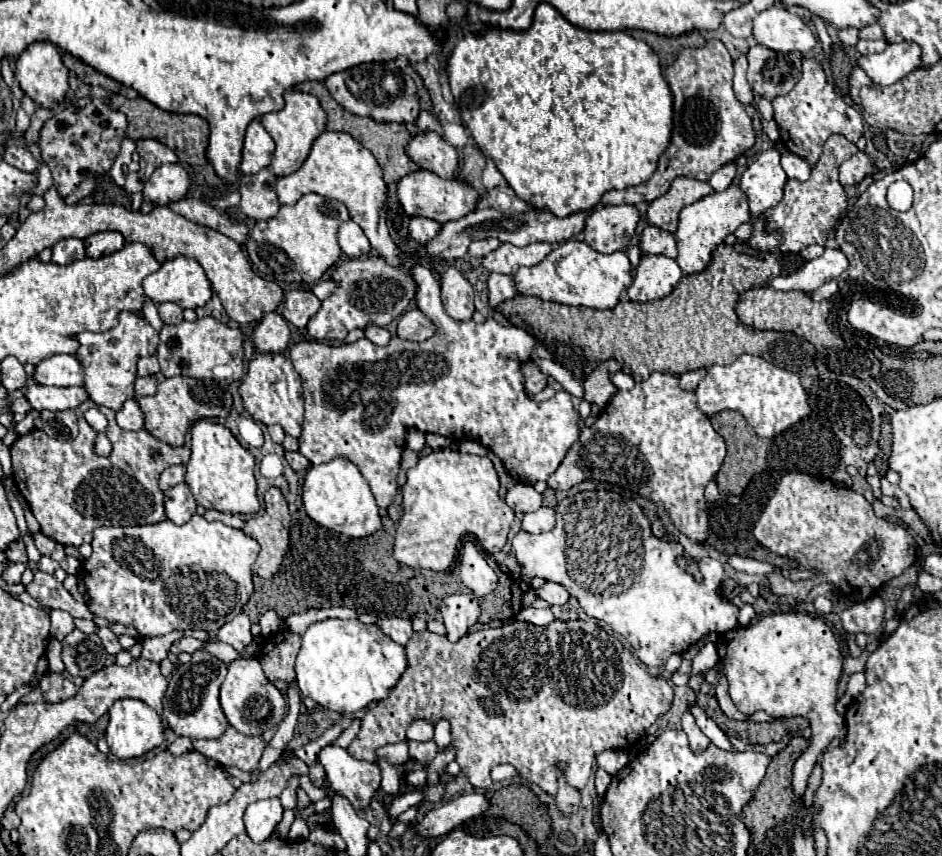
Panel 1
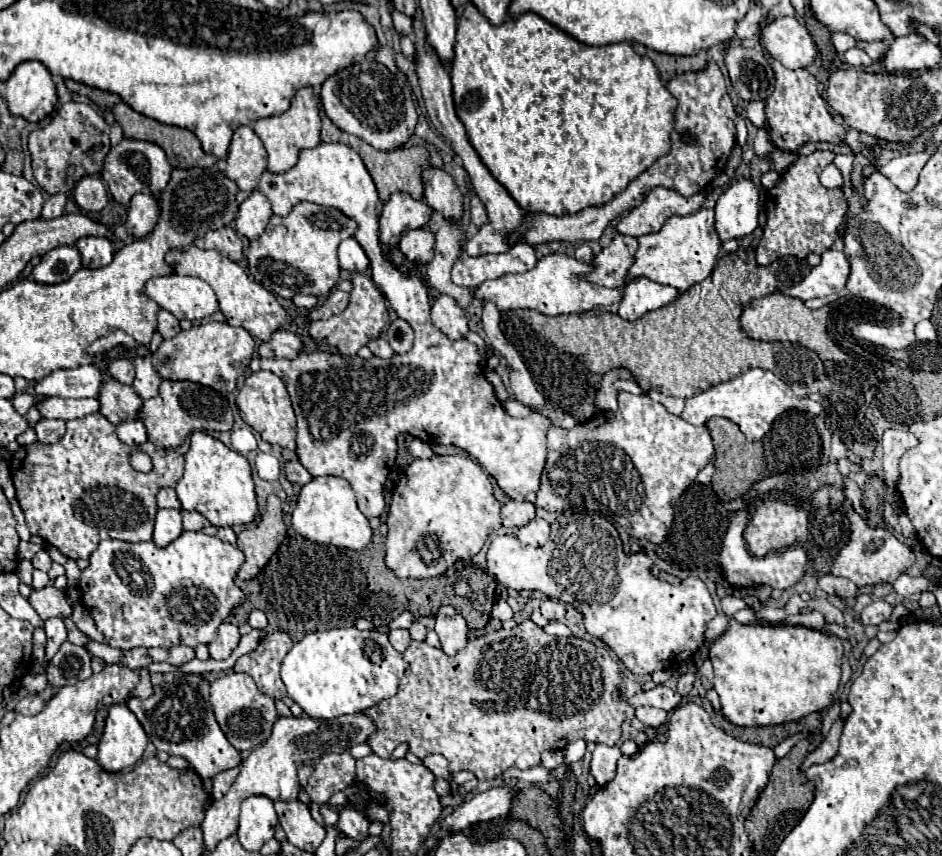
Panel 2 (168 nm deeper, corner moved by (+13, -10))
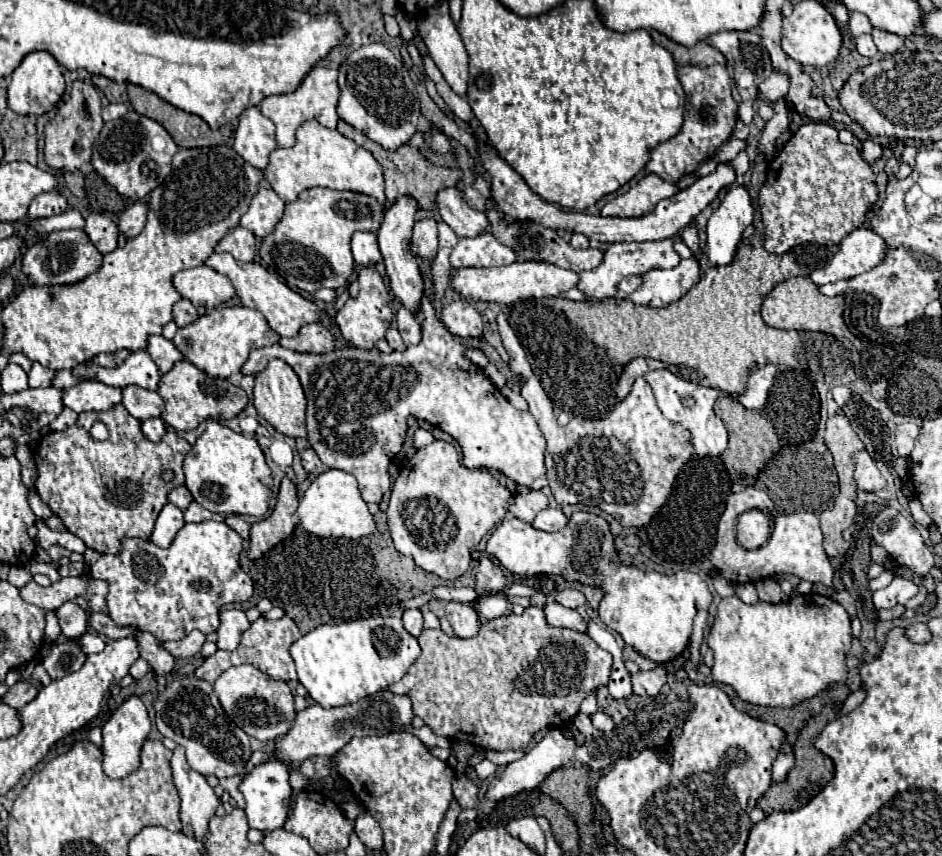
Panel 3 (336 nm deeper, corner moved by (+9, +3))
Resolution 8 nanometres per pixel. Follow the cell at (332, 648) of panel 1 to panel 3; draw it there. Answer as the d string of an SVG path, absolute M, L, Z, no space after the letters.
M372 617L342 625L318 625L294 641L290 653L298 679L308 689L308 695L324 709L330 709L356 703L400 681L408 667L420 657L420 645L418 639L404 629L402 619Z

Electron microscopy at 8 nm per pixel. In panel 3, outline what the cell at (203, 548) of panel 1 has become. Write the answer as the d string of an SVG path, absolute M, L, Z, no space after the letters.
M204 521L204 523L186 523L174 543L168 549L152 545L144 539L124 541L120 555L100 555L100 559L90 565L90 575L94 579L106 579L110 583L108 591L108 615L116 625L136 625L140 631L156 635L160 641L184 639L192 629L202 633L212 633L218 629L218 611L228 603L248 601L254 593L252 579L240 567L242 537L230 529L224 521Z

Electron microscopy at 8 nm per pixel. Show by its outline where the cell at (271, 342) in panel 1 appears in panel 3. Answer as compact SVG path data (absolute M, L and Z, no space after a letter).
M316 323L316 325L306 325L304 329L300 329L300 333L296 337L284 337L280 339L280 345L298 353L330 353L334 351L334 337L332 333Z

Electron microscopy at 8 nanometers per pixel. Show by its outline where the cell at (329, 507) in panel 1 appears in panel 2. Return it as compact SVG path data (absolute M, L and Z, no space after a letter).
M340 476L312 478L308 484L300 488L298 502L292 512L292 528L312 542L332 544L350 550L362 550L370 544L372 538L372 528L368 524L368 518L356 506L352 486Z

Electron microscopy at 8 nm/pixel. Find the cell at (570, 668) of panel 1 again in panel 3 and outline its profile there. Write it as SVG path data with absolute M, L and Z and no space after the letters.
M534 605L524 615L512 613L482 625L478 635L470 639L448 637L442 629L424 629L418 641L422 655L390 691L408 695L414 705L414 715L422 717L434 733L452 741L480 745L488 751L526 749L536 731L572 721L582 699L592 689L606 685L612 671L612 655L608 651L598 647L586 633L548 625L544 611Z

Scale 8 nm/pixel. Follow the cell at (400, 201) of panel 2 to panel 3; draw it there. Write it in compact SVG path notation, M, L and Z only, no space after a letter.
M400 197L388 211L384 217L384 223L378 229L378 243L380 243L380 251L384 255L384 263L386 263L386 273L390 279L390 289L394 293L394 297L414 315L420 311L420 299L424 295L424 281L418 269L418 261L410 251L410 231L414 227L416 221L416 211L418 205L412 197Z

